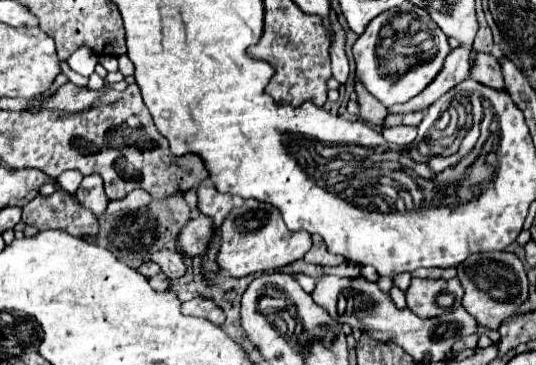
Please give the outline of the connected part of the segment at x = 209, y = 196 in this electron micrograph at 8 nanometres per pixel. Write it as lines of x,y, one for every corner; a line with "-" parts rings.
201,184
199,186
199,210
201,214
209,216
213,220
213,228
219,230
225,216
231,212
233,202
229,194
217,194
213,184

